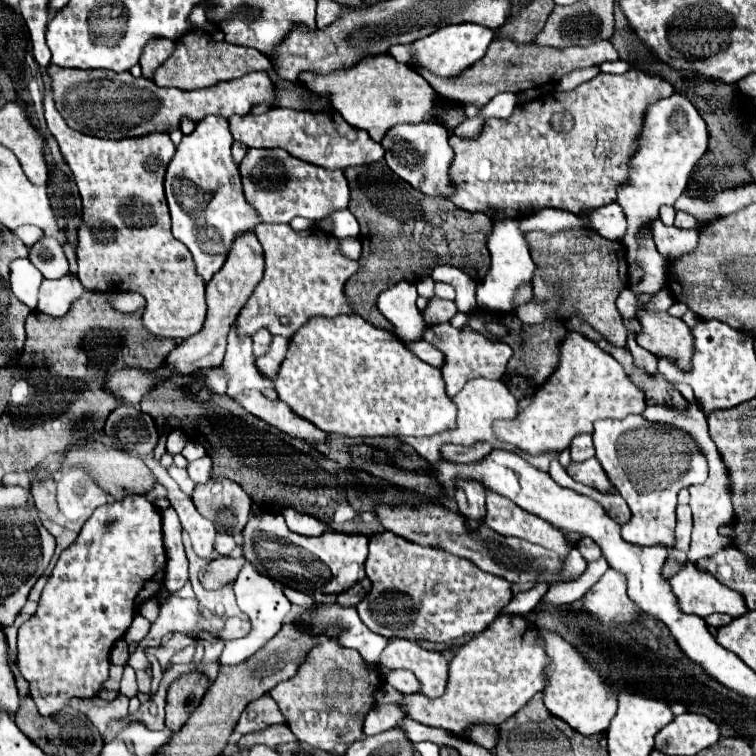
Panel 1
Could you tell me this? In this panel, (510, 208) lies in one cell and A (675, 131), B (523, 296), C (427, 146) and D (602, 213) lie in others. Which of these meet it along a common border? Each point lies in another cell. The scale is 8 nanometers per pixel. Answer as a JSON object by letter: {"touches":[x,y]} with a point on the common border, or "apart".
{"A":{"touches":[637,144]},"B":"apart","C":{"touches":[449,167]},"D":{"touches":[599,206]}}

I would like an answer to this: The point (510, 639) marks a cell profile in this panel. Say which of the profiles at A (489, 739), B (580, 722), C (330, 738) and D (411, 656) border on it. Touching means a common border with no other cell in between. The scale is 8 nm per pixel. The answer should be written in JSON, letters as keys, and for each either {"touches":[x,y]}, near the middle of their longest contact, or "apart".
{"A":{"touches":[481,724]},"B":{"touches":[547,656]},"C":{"touches":[377,691]},"D":{"touches":[446,686]}}

